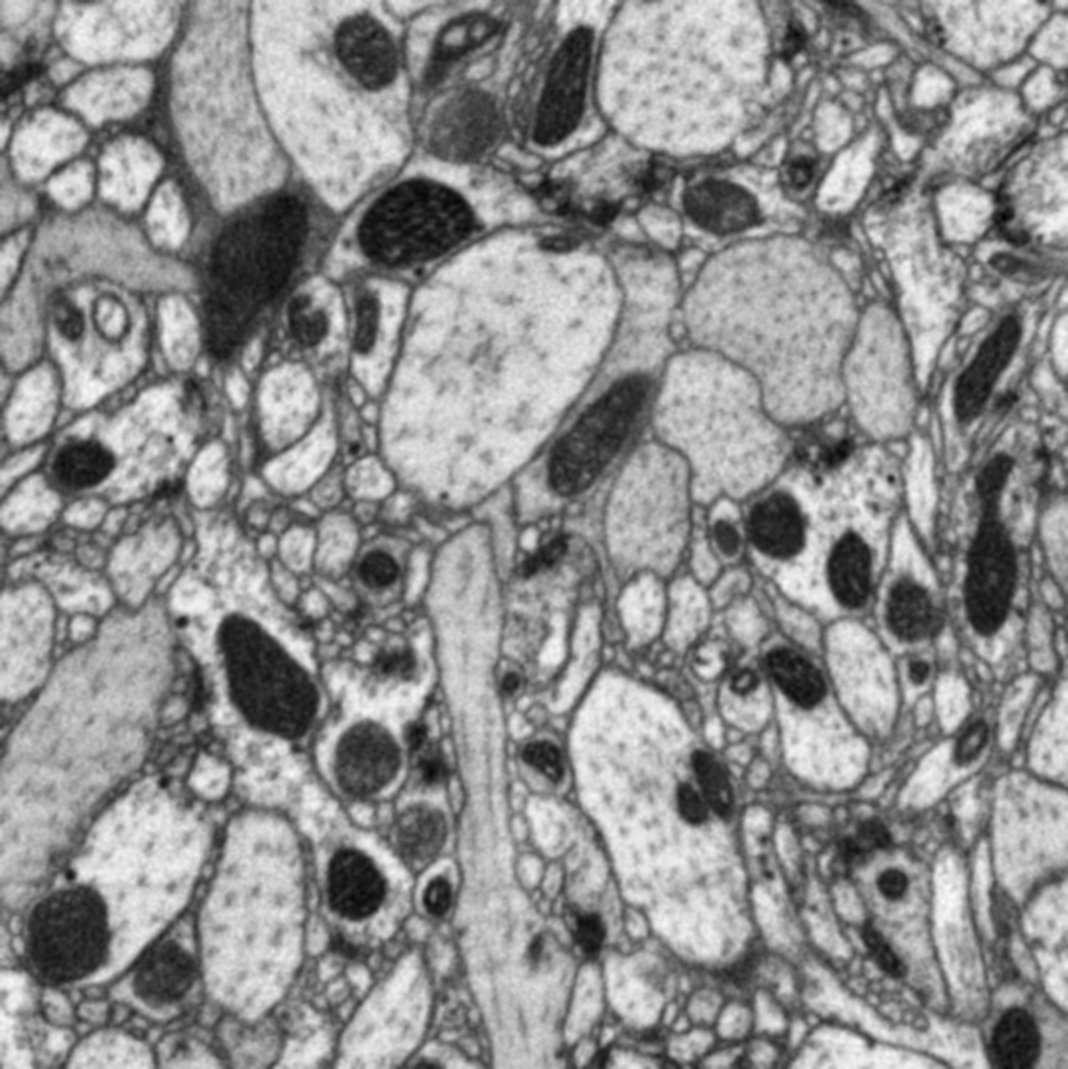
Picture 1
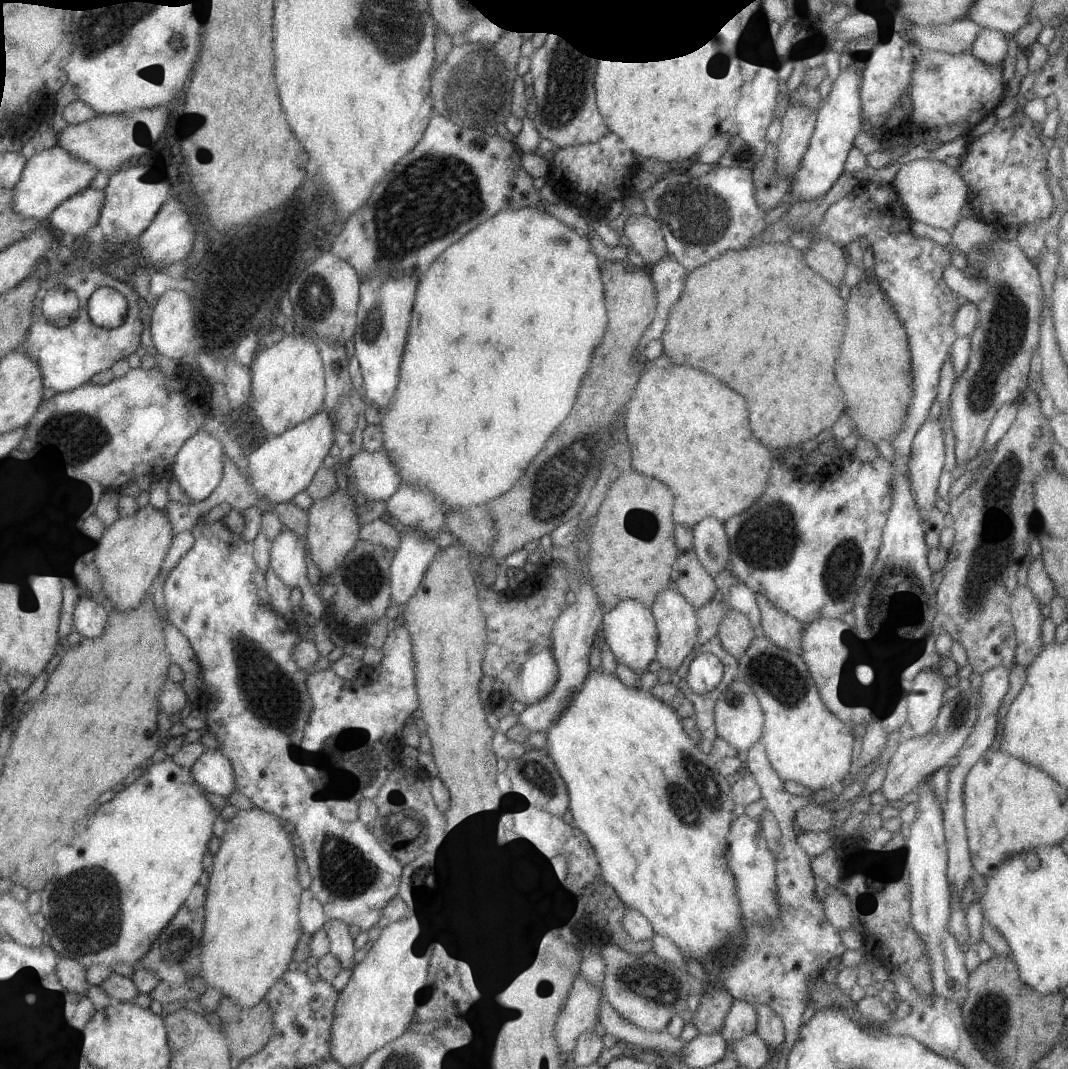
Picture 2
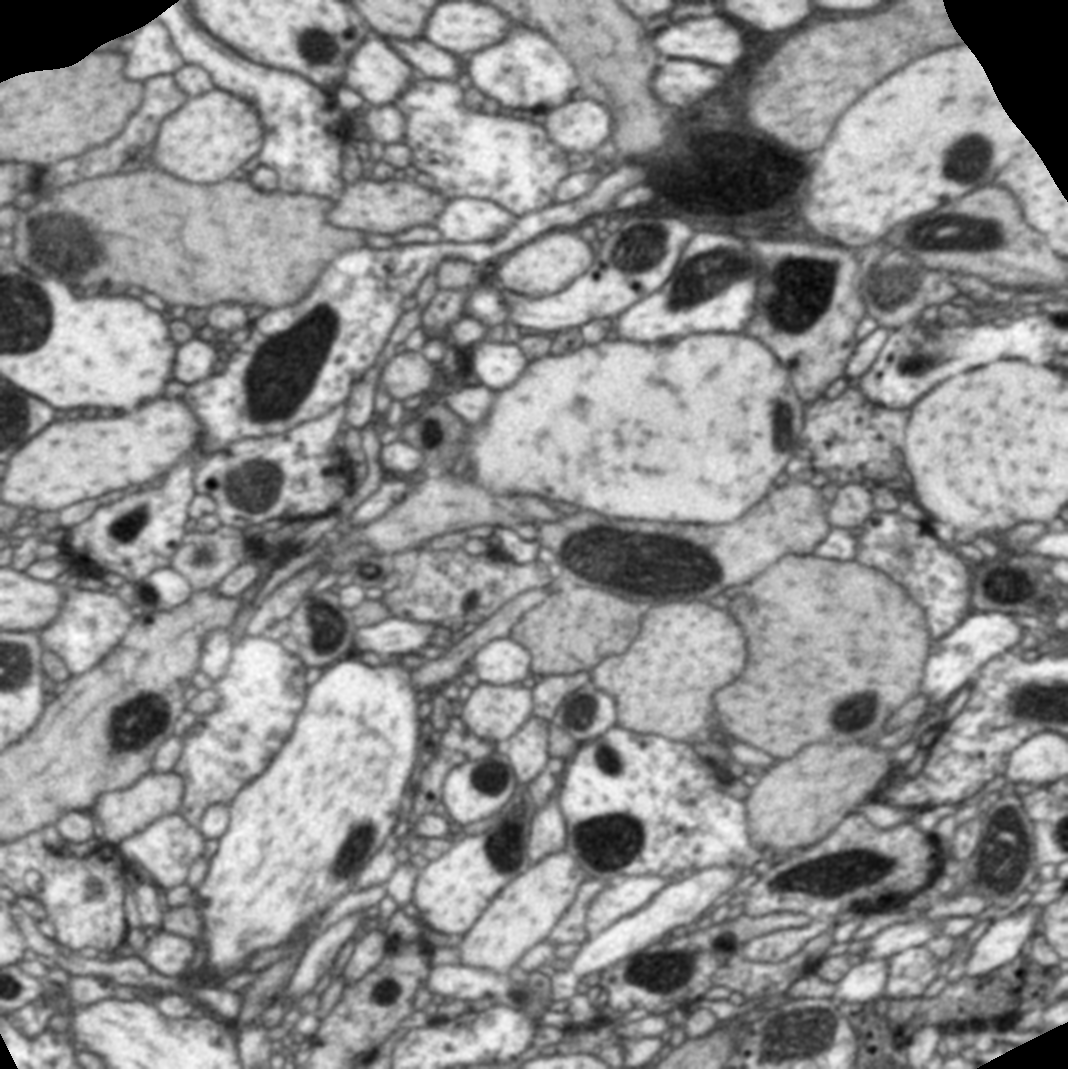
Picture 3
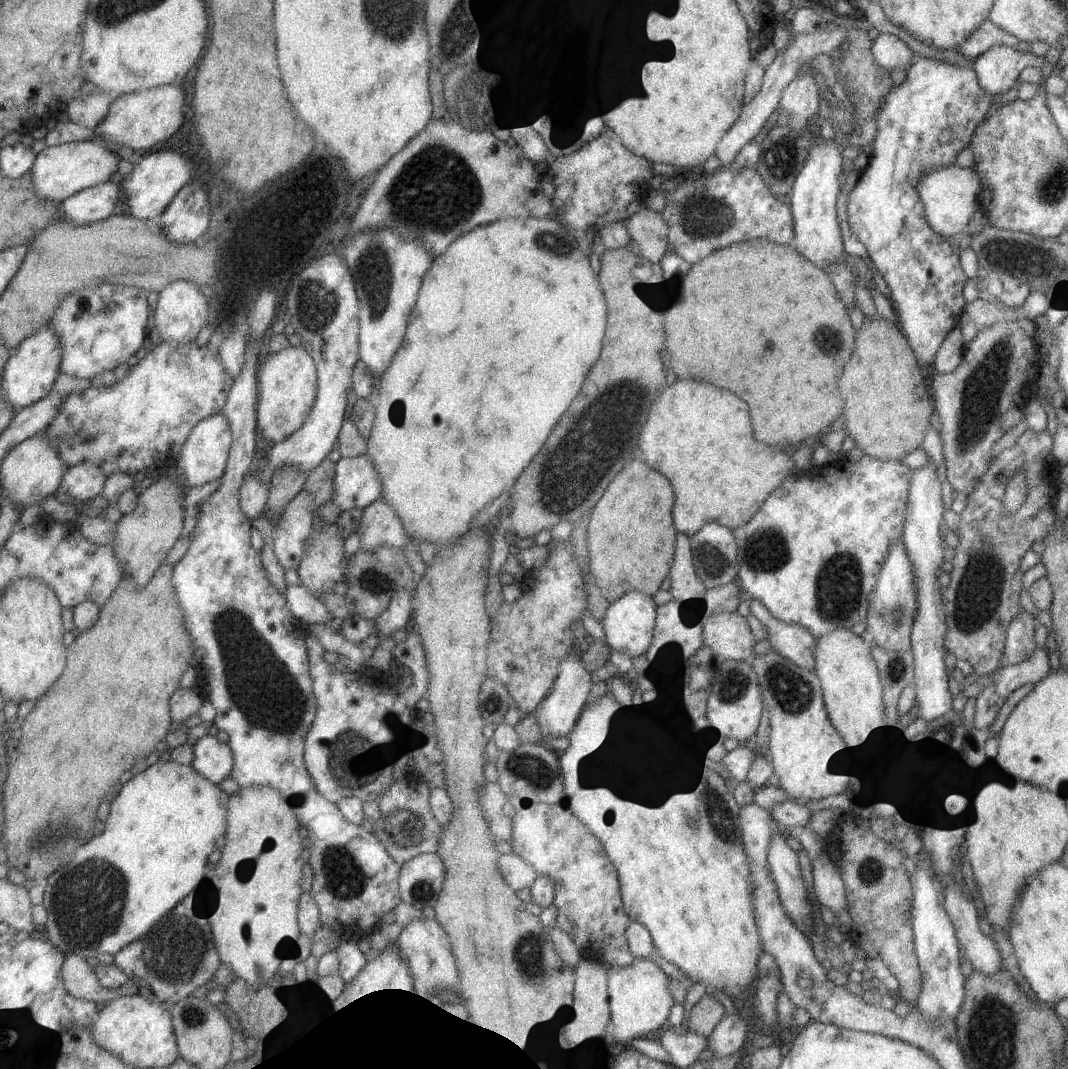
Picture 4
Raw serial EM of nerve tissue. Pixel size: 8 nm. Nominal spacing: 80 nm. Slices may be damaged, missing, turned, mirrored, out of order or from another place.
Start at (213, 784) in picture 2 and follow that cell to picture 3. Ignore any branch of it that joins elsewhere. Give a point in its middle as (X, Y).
(195, 361)

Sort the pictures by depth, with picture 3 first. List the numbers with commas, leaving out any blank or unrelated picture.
3, 4, 1, 2

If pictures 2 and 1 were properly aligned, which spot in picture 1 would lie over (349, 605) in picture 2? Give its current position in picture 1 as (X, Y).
(361, 596)

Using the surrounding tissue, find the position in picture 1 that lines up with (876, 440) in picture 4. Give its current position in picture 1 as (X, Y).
(874, 429)

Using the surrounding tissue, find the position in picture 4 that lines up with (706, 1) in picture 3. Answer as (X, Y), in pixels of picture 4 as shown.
(132, 153)

